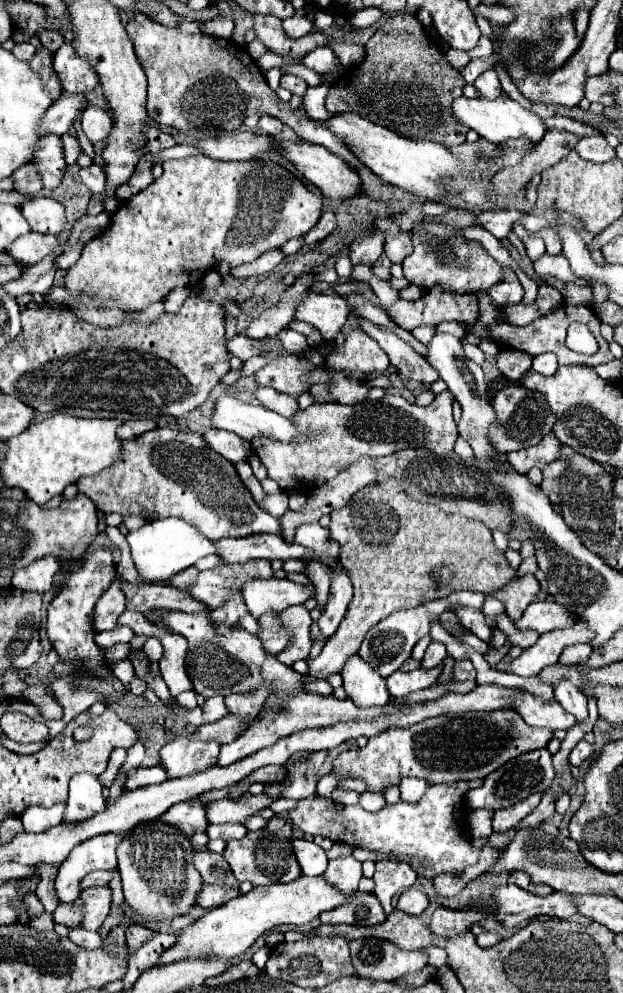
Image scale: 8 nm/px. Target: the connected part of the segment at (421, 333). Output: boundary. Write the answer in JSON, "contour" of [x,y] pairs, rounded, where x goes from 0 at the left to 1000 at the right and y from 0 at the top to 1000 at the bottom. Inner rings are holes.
{"contour":[[[671,328],[661,332],[661,336],[677,344],[677,346],[687,346],[690,340],[700,336],[700,328]]]}

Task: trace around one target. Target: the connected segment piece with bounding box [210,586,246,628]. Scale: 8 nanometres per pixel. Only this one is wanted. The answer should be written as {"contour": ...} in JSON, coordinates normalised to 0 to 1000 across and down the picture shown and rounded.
{"contour":[[[366,590],[366,604],[360,610],[347,612],[337,616],[337,622],[347,628],[356,628],[356,632],[379,632],[382,630],[382,622],[395,618],[395,610],[388,608],[388,598],[382,594],[382,590]]]}

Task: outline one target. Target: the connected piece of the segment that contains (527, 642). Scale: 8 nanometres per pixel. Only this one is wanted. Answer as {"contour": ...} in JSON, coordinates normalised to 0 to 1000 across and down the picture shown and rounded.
{"contour":[[[806,620],[799,624],[799,632],[815,640],[822,651],[835,651],[835,653],[851,653],[864,645],[864,640],[867,640],[864,636],[854,633],[833,634],[819,626],[815,620]]]}

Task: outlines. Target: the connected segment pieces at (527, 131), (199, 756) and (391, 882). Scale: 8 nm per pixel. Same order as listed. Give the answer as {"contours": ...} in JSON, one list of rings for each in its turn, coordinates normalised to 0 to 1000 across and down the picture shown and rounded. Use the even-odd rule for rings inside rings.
{"contours":[[[[738,97],[729,105],[726,105],[726,111],[729,111],[729,119],[738,121],[742,125],[748,125],[751,129],[758,129],[761,133],[767,133],[770,137],[777,137],[780,141],[787,141],[790,145],[803,147],[803,145],[812,145],[819,139],[848,139],[854,145],[864,145],[870,141],[870,137],[876,135],[876,125],[873,121],[857,115],[854,111],[844,111],[838,109],[828,101],[822,99],[809,99],[809,97],[799,97],[793,101],[783,101],[783,99],[748,99],[748,97]]],[[[302,731],[276,747],[260,751],[257,761],[276,783],[327,777],[331,773],[343,771],[343,763],[350,763],[353,749],[343,745],[318,745],[311,741],[315,735],[318,733]]],[[[626,866],[604,868],[604,878],[600,878],[604,894],[600,894],[600,900],[613,908],[620,920],[626,920],[632,916],[629,910],[626,910],[629,902],[642,896],[658,894],[668,884],[671,884],[668,878],[655,870],[626,868]]]]}

